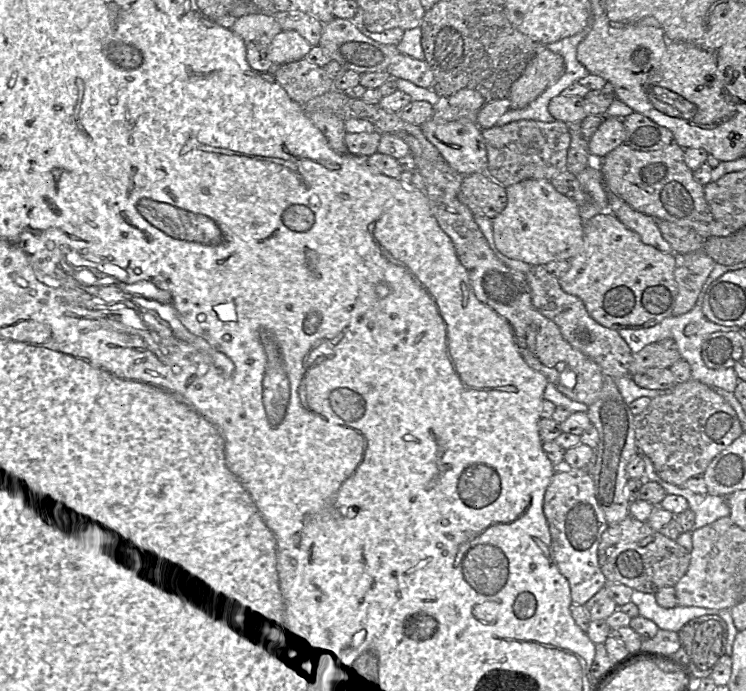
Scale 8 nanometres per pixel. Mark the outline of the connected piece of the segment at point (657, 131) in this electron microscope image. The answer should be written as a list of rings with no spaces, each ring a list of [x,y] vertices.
[[[633,112],[623,120],[626,128],[626,144],[639,151],[661,150],[674,142],[673,133],[649,119]]]

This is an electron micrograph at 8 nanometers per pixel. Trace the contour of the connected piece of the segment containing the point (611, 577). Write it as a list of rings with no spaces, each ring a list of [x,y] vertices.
[[[631,515],[617,524],[610,524],[602,533],[598,546],[598,563],[607,585],[620,583],[649,594],[674,587],[687,572],[690,558],[683,546],[655,531],[648,522],[641,522]]]

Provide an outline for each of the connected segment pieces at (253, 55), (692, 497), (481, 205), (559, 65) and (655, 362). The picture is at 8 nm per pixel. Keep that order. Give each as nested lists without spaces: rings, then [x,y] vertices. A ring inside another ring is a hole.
[[[264,13],[243,15],[236,19],[230,29],[243,39],[250,67],[256,71],[267,71],[272,65],[267,57],[268,47],[282,31],[274,16]]]
[[[639,452],[645,462],[644,482],[652,481],[660,484],[667,494],[679,495],[685,498],[689,504],[689,509],[695,514],[693,529],[704,527],[722,517],[729,516],[730,508],[726,503],[726,498],[712,494],[697,494],[689,489],[679,487],[664,481],[656,473],[652,461],[648,456]]]
[[[473,173],[463,177],[459,199],[474,216],[492,220],[506,207],[507,192],[487,173]]]
[[[539,45],[538,52],[510,88],[508,99],[511,103],[511,109],[526,107],[553,85],[564,71],[563,57],[547,47]]]
[[[658,342],[648,344],[634,354],[630,365],[630,377],[648,368],[670,368],[679,359],[681,355],[677,349],[664,348]]]

